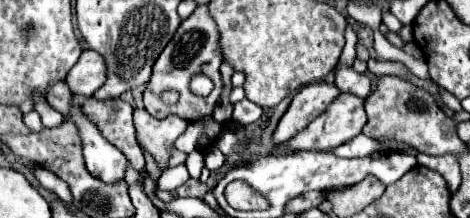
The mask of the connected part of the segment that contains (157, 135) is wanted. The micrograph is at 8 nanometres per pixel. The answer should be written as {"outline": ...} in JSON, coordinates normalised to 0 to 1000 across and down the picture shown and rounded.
{"outline":[[[285,505],[285,578],[289,578],[289,642],[298,679],[328,716],[340,789],[357,780],[362,688],[370,688],[374,633],[396,596],[400,560],[362,523],[349,550],[332,550],[311,505]]]}

